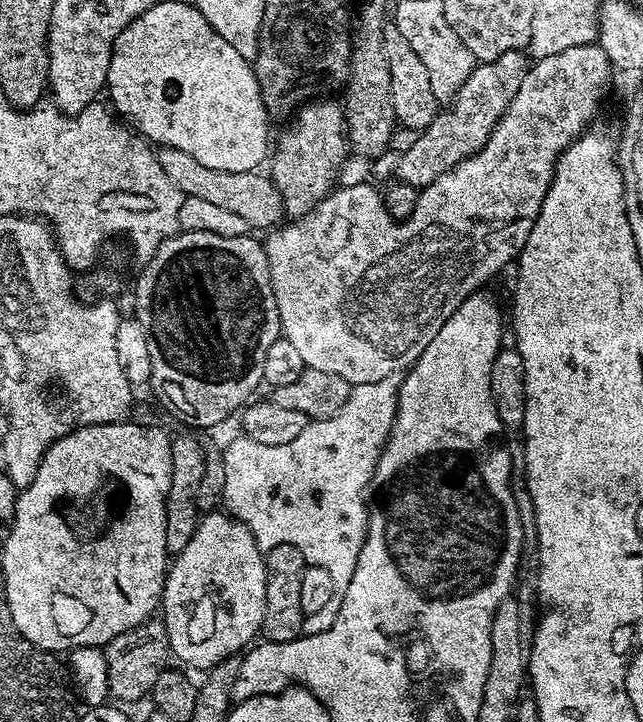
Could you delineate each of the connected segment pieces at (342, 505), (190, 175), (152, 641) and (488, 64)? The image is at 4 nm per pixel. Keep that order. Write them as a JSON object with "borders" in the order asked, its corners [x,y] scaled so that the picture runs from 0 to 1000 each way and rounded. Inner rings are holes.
{"borders":[[[[621,519],[602,521],[588,529],[557,532],[538,551],[532,568],[504,582],[485,582],[457,607],[439,618],[414,618],[395,607],[373,601],[369,609],[355,615],[348,626],[348,698],[359,713],[365,715],[395,740],[395,751],[404,763],[415,767],[426,756],[449,753],[473,769],[474,783],[501,784],[513,794],[519,806],[519,824],[513,827],[513,839],[495,845],[495,850],[474,853],[470,877],[501,878],[519,867],[519,856],[532,839],[538,812],[551,801],[551,784],[563,762],[563,751],[572,733],[574,694],[569,677],[577,672],[582,645],[591,633],[591,625],[603,611],[610,594],[610,580],[616,578],[616,547],[622,544]]],[[[250,204],[243,211],[246,224],[252,235],[258,235],[258,247],[264,247],[277,263],[288,271],[302,274],[322,274],[337,285],[347,285],[375,302],[383,302],[387,317],[411,316],[421,317],[437,309],[435,299],[443,298],[442,276],[432,269],[421,242],[409,237],[393,235],[390,238],[359,238],[358,235],[327,235],[327,230],[314,230],[314,224],[295,219],[295,213],[283,213],[283,208]]],[[[232,856],[224,863],[184,878],[162,898],[168,924],[168,956],[176,971],[218,970],[235,960],[246,934],[252,934],[264,920],[261,880],[253,857]]],[[[813,71],[788,72],[767,83],[742,87],[740,93],[734,96],[731,108],[725,108],[725,114],[712,125],[709,137],[692,148],[697,151],[692,155],[691,151],[680,154],[675,169],[669,169],[669,175],[649,187],[653,190],[635,206],[622,211],[614,242],[638,258],[658,263],[669,252],[675,252],[675,247],[694,241],[694,235],[712,230],[712,224],[719,224],[736,216],[743,208],[750,208],[750,202],[756,202],[768,175],[787,158],[793,141],[799,141],[799,130],[806,130],[806,119],[812,119],[812,108],[818,108],[823,93],[823,79]]]]}

